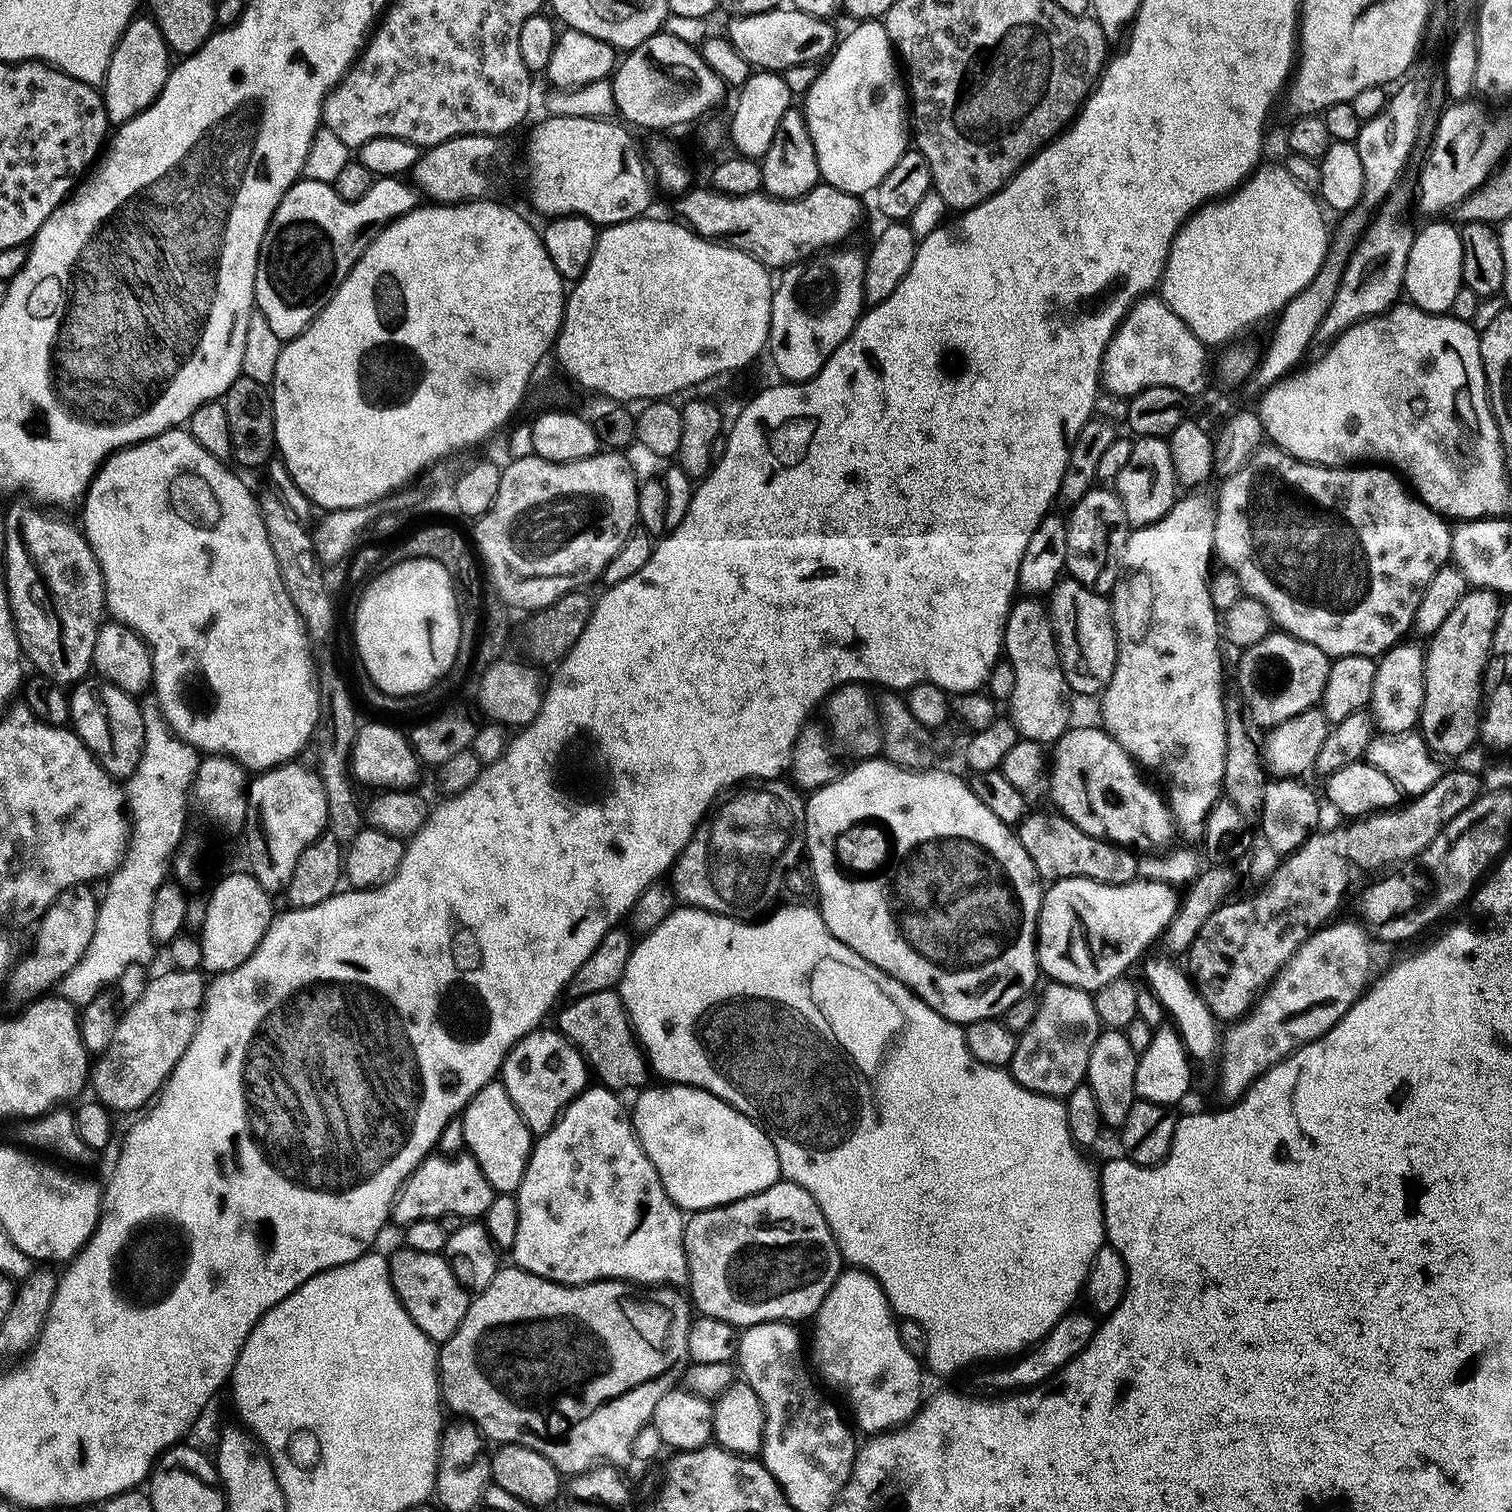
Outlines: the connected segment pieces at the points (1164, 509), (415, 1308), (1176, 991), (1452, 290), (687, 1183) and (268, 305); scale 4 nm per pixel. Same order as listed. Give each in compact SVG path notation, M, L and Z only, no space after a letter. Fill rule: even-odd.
M1137 439L1132 445L1130 462L1114 482L1114 491L1126 510L1129 529L1149 528L1170 514L1178 499L1178 481L1167 439Z
M407 1246L401 1248L401 1252L390 1256L388 1273L392 1276L392 1286L406 1314L414 1318L414 1326L418 1326L418 1330L437 1346L442 1346L458 1334L458 1326L462 1326L468 1313L470 1292L460 1284L443 1255L422 1254Z
M1151 957L1145 963L1145 974L1149 988L1159 998L1163 1004L1169 1019L1173 1022L1178 1033L1183 1038L1183 1042L1190 1056L1195 1061L1212 1061L1219 1055L1219 1049L1222 1044L1219 1023L1212 1011L1206 1006L1199 992L1196 991L1191 977L1181 968L1174 964L1169 957L1154 958Z
M1432 222L1429 228L1416 232L1416 241L1410 250L1410 262L1406 266L1404 292L1407 299L1417 308L1431 316L1451 313L1458 290L1464 287L1462 274L1462 238L1460 228L1452 224ZM1409 296L1409 297L1408 297Z
M684 1084L660 1087L664 1088L649 1087L637 1095L641 1096L636 1100L636 1112L634 1108L636 1137L650 1162L654 1162L666 1194L670 1194L681 1210L695 1214L711 1208L725 1208L728 1204L762 1194L781 1183L778 1150L774 1150L774 1142L770 1142L760 1125L746 1118L722 1098L701 1088L688 1088Z
M309 178L301 179L285 193L277 206L268 227L264 245L260 251L256 275L256 307L265 316L271 330L281 342L297 340L310 325L326 310L334 294L346 282L355 268L361 267L366 250L372 241L394 220L410 214L421 207L422 196L409 183L402 184L398 178L380 178L371 190L356 204L346 202L337 194L331 183Z

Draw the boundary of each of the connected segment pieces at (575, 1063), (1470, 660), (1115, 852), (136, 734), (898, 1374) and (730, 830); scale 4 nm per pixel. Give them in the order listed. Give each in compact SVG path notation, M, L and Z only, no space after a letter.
M537 1030L522 1038L510 1050L498 1077L536 1138L550 1134L560 1115L590 1086L590 1069L584 1055L558 1030L544 1031Z
M1469 591L1443 623L1442 630L1431 637L1425 655L1427 694L1420 728L1428 747L1439 757L1461 758L1479 741L1487 670L1503 605L1497 593Z
M1032 814L1021 823L1018 835L1022 846L1026 846L1026 854L1034 858L1034 866L1038 866L1045 881L1069 880L1070 878L1086 878L1099 884L1110 886L1126 886L1141 879L1141 857L1131 848L1122 848L1109 840L1099 840L1074 826L1065 816L1037 816Z
M89 678L87 680L83 680L81 684L75 685L75 687L71 689L70 699L72 702L72 718L70 724L76 735L82 738L82 742L85 744L85 746L89 748L94 755L96 755L96 760L99 762L99 764L101 764L101 766L104 767L104 769L106 769L107 772L115 778L115 780L119 780L121 782L128 781L128 779L138 770L138 762L142 762L144 743L146 742L146 730L144 729L144 709L138 703L137 697L126 694L126 690L118 690L118 686L114 686L108 680Z
M859 1270L841 1272L838 1282L830 1290L826 1302L822 1302L820 1312L814 1317L816 1337L810 1340L810 1356L816 1359L816 1368L848 1399L852 1407L851 1419L856 1419L855 1427L867 1434L895 1432L903 1428L919 1414L925 1403L924 1372L921 1361L906 1346L900 1337L898 1317L893 1312L886 1294L879 1282L869 1274Z
M783 779L775 780L754 780L745 782L720 797L719 801L712 805L711 812L704 817L703 822L698 826L694 838L686 846L686 850L676 862L676 867L670 876L671 887L676 890L676 899L681 905L689 908L699 908L701 912L713 912L716 916L730 916L733 918L756 918L759 912L767 913L773 907L772 903L783 893L786 888L786 881L789 872L801 863L806 852L806 833L808 830L808 809L803 795L791 783L783 784Z

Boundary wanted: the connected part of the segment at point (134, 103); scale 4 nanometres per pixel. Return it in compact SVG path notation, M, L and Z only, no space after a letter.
M152 18L133 20L114 50L102 85L109 121L119 126L129 124L133 118L141 116L160 97L160 92L166 86L173 67L173 57L156 21Z

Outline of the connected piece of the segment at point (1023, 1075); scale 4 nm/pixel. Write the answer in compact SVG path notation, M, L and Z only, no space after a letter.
M1049 983L1047 987L1044 997L1039 997L1037 1017L1020 1036L1018 1054L1014 1054L1010 1071L1026 1090L1039 1096L1066 1101L1086 1084L1090 1053L1094 1051L1094 1042L1098 1042L1102 1023L1093 993L1065 984Z

